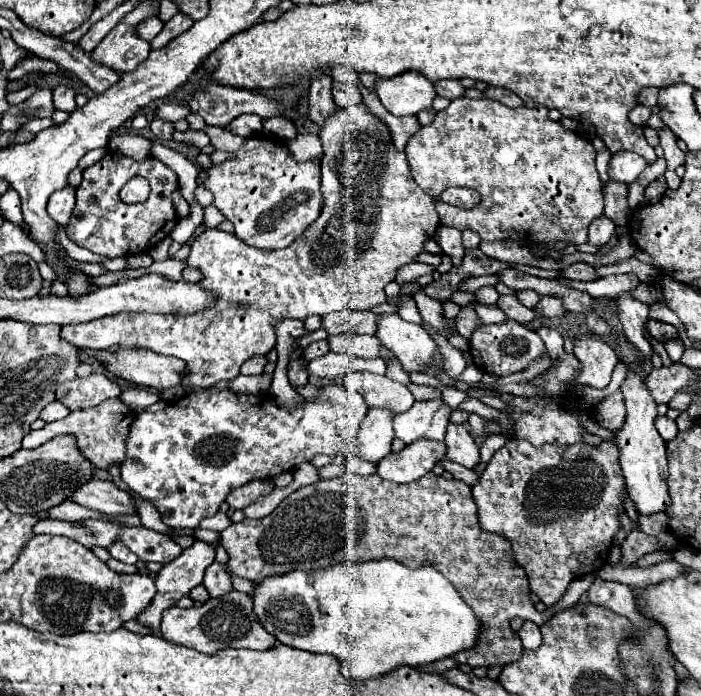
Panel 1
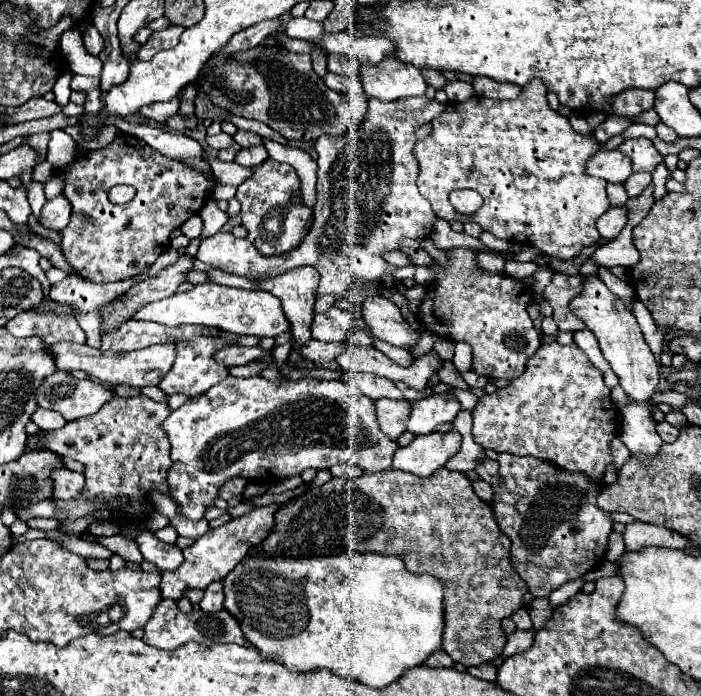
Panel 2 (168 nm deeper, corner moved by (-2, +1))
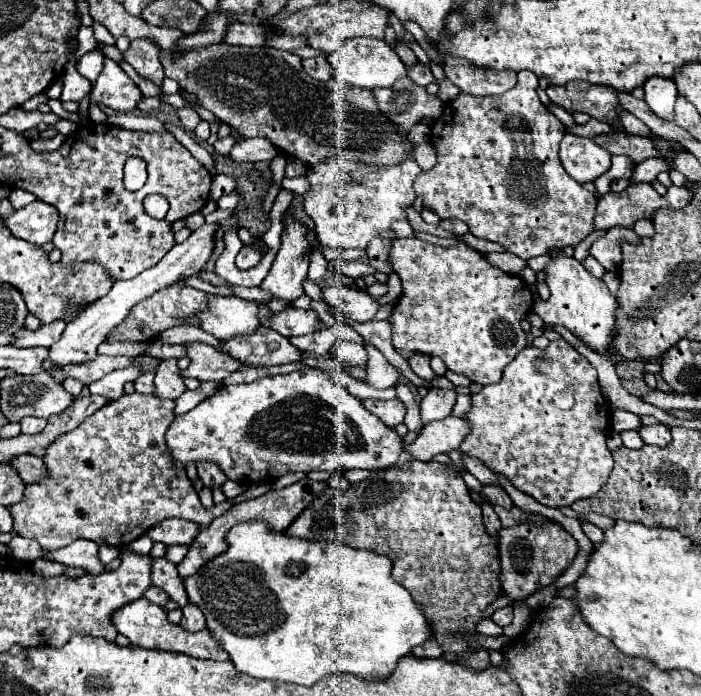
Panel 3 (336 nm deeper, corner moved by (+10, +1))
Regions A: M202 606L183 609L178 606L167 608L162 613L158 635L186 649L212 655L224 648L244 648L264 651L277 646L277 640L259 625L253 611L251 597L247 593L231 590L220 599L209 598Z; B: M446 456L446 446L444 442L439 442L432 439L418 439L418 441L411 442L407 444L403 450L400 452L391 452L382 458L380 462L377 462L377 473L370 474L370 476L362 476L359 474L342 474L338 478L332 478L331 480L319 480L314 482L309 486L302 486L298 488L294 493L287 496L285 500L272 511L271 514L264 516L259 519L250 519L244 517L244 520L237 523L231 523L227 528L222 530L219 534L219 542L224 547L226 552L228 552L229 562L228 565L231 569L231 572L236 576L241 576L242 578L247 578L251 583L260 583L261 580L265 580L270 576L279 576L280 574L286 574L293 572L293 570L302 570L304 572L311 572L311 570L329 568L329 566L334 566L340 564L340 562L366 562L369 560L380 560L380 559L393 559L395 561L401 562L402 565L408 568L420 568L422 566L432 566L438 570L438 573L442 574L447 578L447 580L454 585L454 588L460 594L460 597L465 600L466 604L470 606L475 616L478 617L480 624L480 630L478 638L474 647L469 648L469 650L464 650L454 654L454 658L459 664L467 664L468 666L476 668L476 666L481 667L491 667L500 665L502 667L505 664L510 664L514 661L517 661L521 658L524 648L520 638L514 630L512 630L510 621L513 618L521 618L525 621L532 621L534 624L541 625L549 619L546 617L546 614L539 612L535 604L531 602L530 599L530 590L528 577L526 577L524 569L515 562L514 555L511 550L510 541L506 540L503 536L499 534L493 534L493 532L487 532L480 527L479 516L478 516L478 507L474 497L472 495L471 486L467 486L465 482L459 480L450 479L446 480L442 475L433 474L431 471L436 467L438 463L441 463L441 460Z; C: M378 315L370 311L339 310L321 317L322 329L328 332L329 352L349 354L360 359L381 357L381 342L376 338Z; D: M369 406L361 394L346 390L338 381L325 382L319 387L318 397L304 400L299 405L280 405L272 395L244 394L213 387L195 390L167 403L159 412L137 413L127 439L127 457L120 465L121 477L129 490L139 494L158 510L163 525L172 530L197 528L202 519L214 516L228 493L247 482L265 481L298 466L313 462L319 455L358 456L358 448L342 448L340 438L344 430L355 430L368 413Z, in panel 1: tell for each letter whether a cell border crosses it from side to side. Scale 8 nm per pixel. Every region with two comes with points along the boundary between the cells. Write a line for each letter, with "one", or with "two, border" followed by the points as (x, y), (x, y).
A: one
B: two, border (430, 472), (408, 483), (390, 481), (377, 473)
C: two, border (328, 335), (339, 333), (374, 335)
D: one

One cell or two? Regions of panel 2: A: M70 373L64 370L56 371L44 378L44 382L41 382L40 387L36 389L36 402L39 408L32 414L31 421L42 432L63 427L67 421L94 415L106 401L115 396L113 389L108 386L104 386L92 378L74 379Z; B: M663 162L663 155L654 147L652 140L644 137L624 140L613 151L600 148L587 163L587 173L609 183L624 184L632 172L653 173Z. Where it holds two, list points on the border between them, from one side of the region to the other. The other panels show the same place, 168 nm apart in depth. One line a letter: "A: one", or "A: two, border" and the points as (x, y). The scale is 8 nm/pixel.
A: two, border (39, 408), (51, 408), (66, 421)
B: two, border (617, 150), (631, 160), (631, 169), (633, 171)

